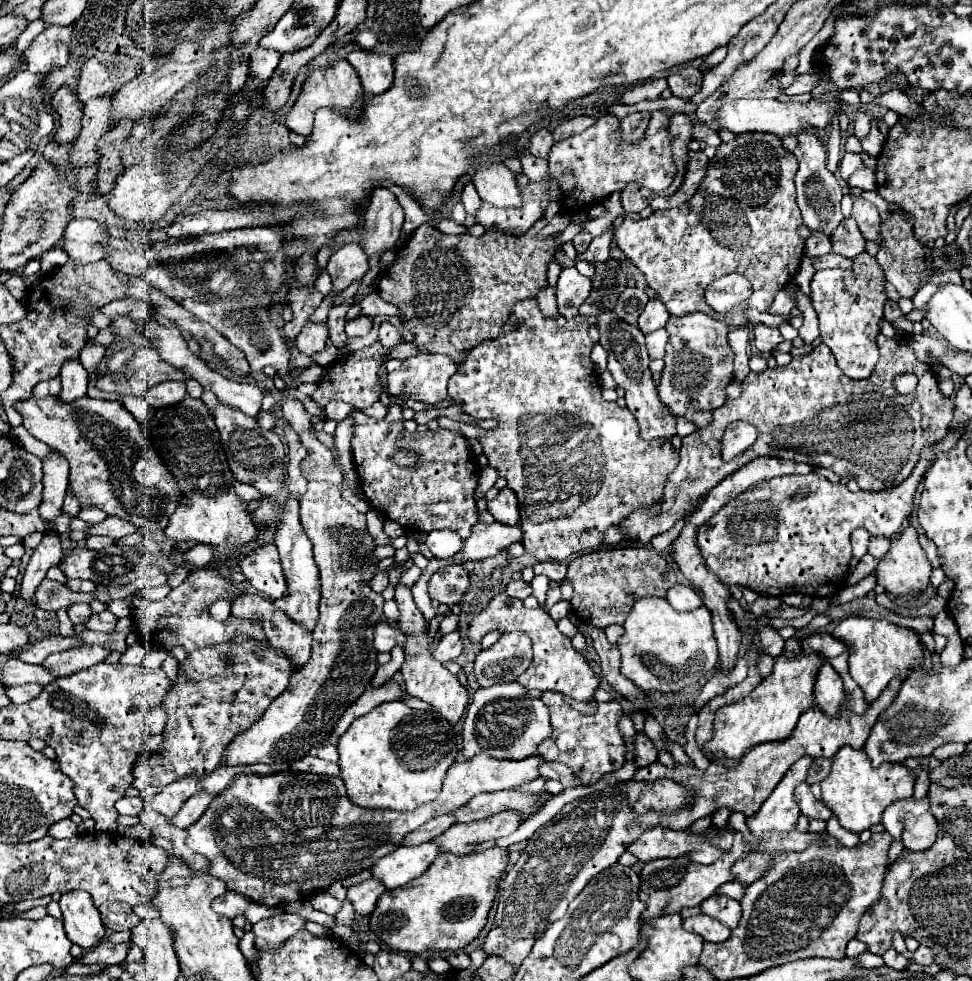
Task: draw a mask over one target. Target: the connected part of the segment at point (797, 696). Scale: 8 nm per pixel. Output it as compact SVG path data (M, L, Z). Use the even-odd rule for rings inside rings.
M798 654L796 658L786 658L786 656L778 656L774 662L774 672L770 676L764 678L764 682L760 682L746 698L726 704L722 708L716 710L714 714L714 732L712 738L704 744L708 754L722 754L724 758L740 758L740 754L744 754L748 748L758 746L762 742L782 742L784 738L788 738L792 734L792 730L796 728L798 716L808 710L808 706L816 706L814 698L812 698L812 682L816 678L816 670L820 666L820 658L818 654Z

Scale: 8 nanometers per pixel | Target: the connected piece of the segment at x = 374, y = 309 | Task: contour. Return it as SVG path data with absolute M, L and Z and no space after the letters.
M372 292L367 295L363 300L360 302L361 311L357 315L360 316L369 316L374 318L378 315L389 315L395 314L396 316L400 316L399 309L394 306L393 304L387 303L380 296L377 292Z

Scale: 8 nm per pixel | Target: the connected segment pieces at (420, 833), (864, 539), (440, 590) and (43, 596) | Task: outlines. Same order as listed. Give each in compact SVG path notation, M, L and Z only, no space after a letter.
M438 816L438 818L430 820L428 824L420 826L418 830L410 832L410 834L402 840L402 844L404 844L404 846L416 846L416 844L420 844L420 842L424 842L424 840L432 840L432 838L440 836L444 830L448 830L448 828L452 826L452 822L454 822L452 816Z
M854 530L852 532L852 556L854 558L862 558L866 554L866 546L868 546L868 538L870 534L866 530Z
M448 566L432 574L428 580L428 594L442 604L460 604L468 590L468 572L464 566Z
M44 578L44 582L40 582L34 598L36 607L56 612L60 608L68 608L68 606L78 604L78 602L90 604L94 600L94 592L90 592L90 594L73 592L69 588L66 588L64 584L56 582L56 580Z

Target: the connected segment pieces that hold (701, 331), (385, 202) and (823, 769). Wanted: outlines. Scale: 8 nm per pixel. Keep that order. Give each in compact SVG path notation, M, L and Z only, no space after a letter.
M692 312L682 318L670 316L666 330L670 340L666 344L666 366L658 386L658 396L674 416L682 414L696 426L706 426L712 418L712 410L724 404L724 388L732 380L734 352L726 338L728 326L704 312Z
M376 188L364 218L364 226L368 230L368 234L360 242L364 252L370 256L374 252L394 248L402 224L404 224L404 210L394 192L390 192L388 188Z
M816 758L810 768L808 768L808 776L806 776L806 782L808 784L814 784L814 782L820 782L824 780L824 776L828 774L830 770L830 760L824 760L824 758Z

